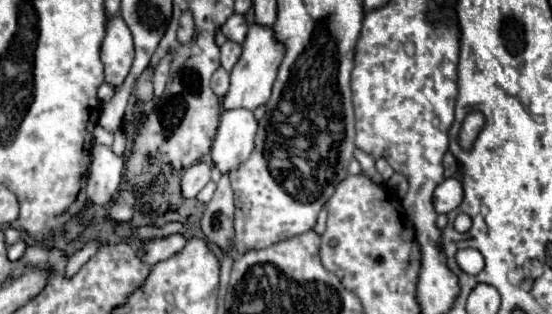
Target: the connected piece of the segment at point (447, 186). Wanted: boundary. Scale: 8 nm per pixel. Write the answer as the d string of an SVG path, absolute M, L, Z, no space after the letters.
M445 179L433 193L433 207L437 213L453 211L463 199L463 187L457 179Z

